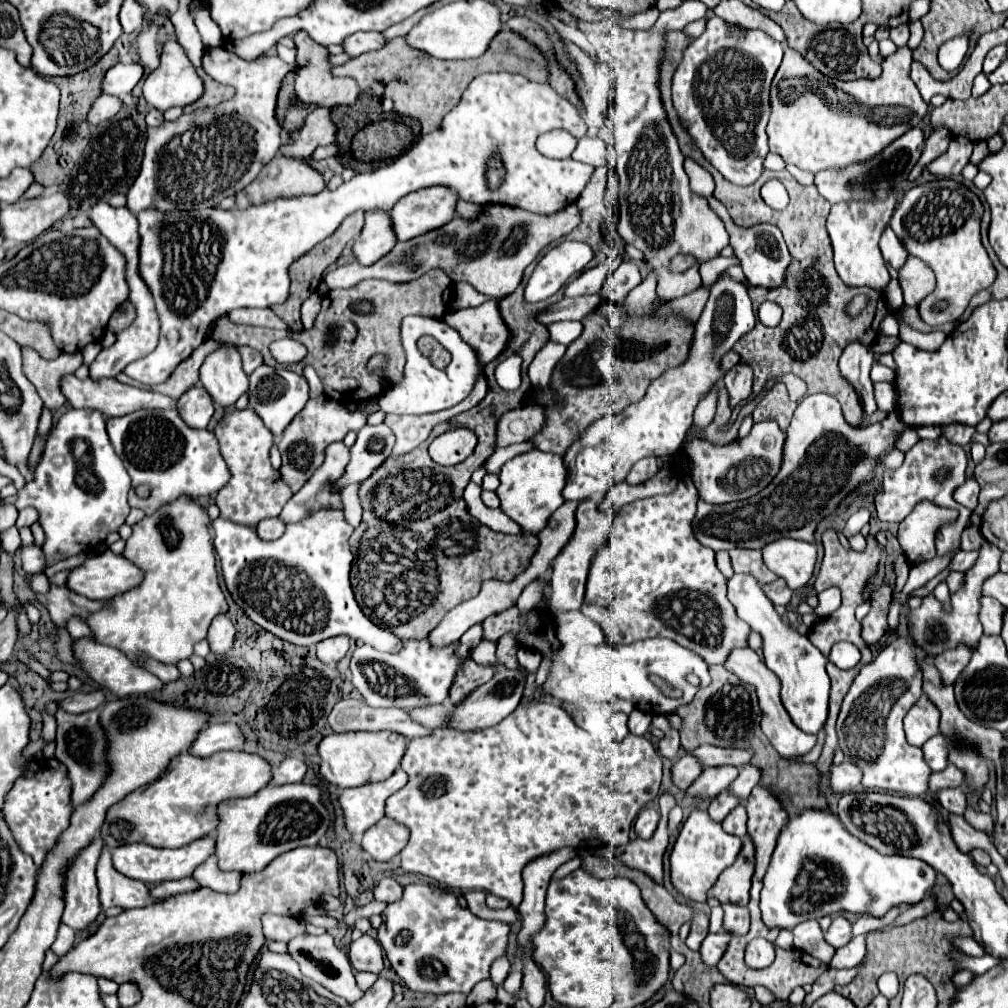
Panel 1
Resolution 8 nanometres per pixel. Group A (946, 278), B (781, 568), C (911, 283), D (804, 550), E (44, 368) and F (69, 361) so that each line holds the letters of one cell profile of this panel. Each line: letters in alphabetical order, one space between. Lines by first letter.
A
B D
C
E F

